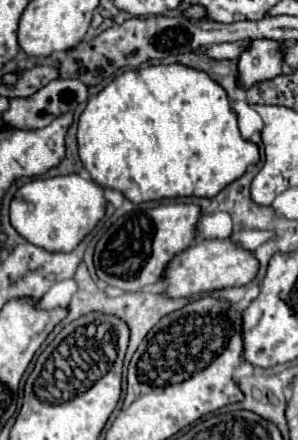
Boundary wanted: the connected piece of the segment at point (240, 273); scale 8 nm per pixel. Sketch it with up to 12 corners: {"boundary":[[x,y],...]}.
{"boundary":[[232,238],[196,240],[166,268],[166,294],[246,286],[260,264]]}

